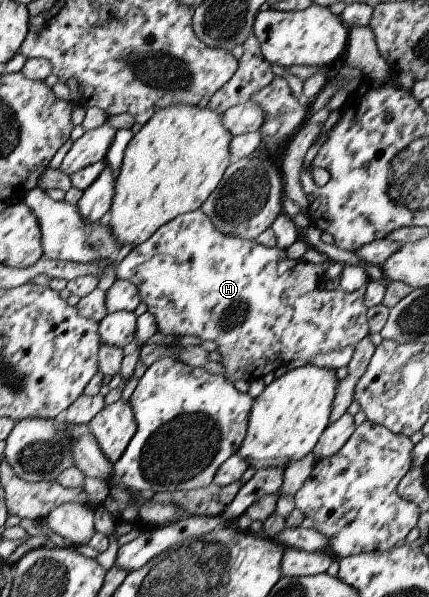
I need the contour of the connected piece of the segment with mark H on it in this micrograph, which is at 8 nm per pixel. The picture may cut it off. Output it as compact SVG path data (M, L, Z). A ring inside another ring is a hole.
M200 208L176 216L158 228L144 244L135 246L118 264L115 278L130 281L138 288L141 302L155 316L162 334L196 336L202 341L215 342L222 356L223 375L232 384L239 380L251 383L296 358L310 360L318 354L357 345L369 335L364 288L354 292L320 288L319 278L329 265L329 259L323 265L308 264L302 259L288 258L286 250L263 246L255 239L226 236L218 232Z

